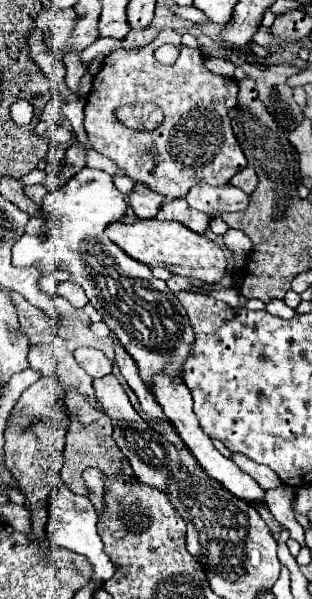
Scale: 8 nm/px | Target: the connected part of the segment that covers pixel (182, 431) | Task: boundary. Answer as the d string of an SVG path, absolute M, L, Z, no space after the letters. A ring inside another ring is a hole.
M155 375L153 379L153 395L157 397L157 403L163 407L163 413L167 415L167 419L173 423L175 431L179 433L179 437L185 441L185 445L189 447L189 451L195 455L195 459L199 461L199 465L205 469L205 473L209 477L213 477L215 481L219 481L223 487L227 487L231 493L235 493L239 499L245 499L247 503L255 505L255 503L261 503L265 499L265 489L255 481L251 479L251 475L247 475L245 471L241 471L233 459L221 455L211 437L199 427L199 421L195 419L195 411L193 411L193 399L191 399L191 391L187 391L187 385L181 381L181 379L169 379L167 375Z

